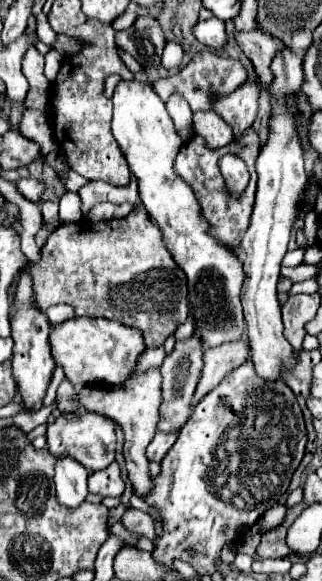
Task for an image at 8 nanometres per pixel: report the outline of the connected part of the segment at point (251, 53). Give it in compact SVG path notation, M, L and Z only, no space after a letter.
M234 31L234 37L240 45L240 49L246 53L246 57L252 61L254 65L254 73L258 75L260 83L270 83L272 79L272 71L270 71L270 63L276 55L278 49L282 49L282 41L276 41L276 37L268 37L268 33L260 33L260 31Z

